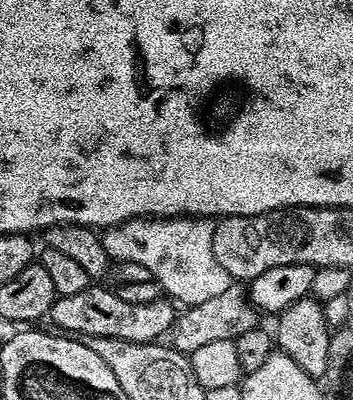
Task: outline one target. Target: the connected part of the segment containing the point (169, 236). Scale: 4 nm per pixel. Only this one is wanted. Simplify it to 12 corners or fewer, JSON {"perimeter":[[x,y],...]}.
{"perimeter":[[204,216],[105,229],[111,261],[140,262],[189,306],[232,287]]}

